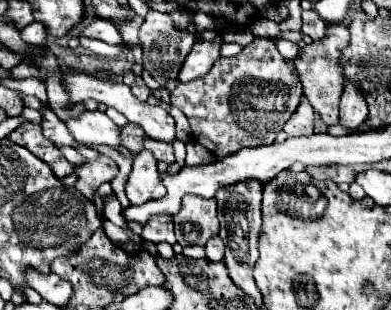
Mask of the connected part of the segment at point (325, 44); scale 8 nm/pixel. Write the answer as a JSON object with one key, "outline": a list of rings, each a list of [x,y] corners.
{"outline":[[[330,25],[328,35],[322,41],[312,41],[310,45],[304,45],[300,51],[300,57],[294,61],[298,73],[302,75],[302,87],[306,99],[312,103],[314,111],[320,113],[320,119],[324,125],[338,125],[340,115],[338,115],[338,103],[342,97],[342,87],[345,78],[339,64],[339,57],[342,51],[350,45],[350,33],[344,25]]]}

